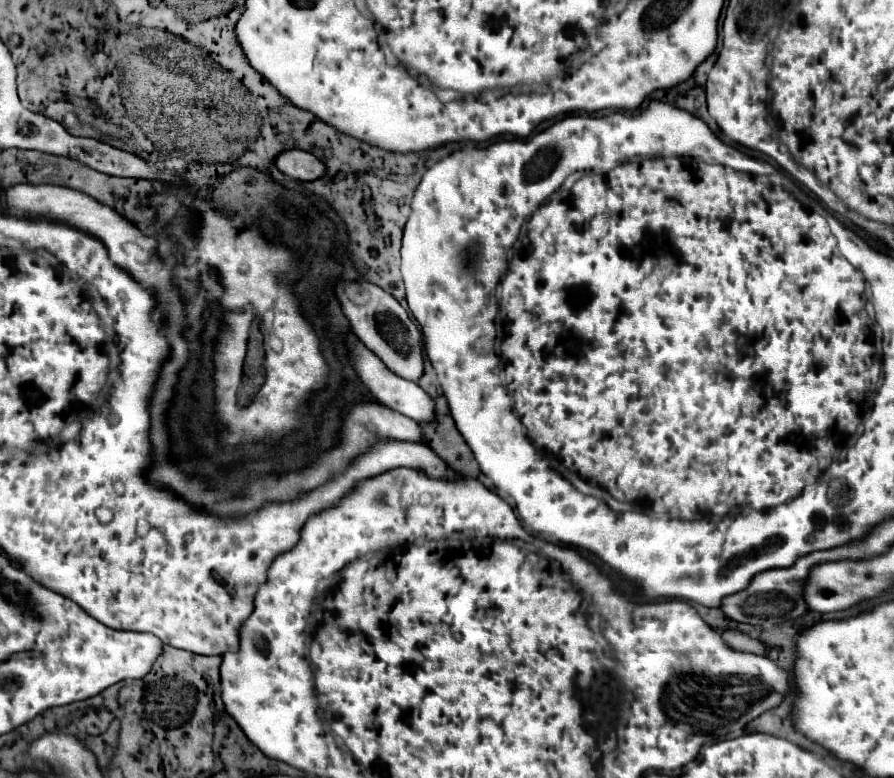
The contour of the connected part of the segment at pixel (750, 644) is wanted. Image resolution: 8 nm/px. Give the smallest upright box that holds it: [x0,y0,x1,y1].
[722,629,768,655]

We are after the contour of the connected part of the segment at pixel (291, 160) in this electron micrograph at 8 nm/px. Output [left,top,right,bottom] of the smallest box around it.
[276,151,326,181]

